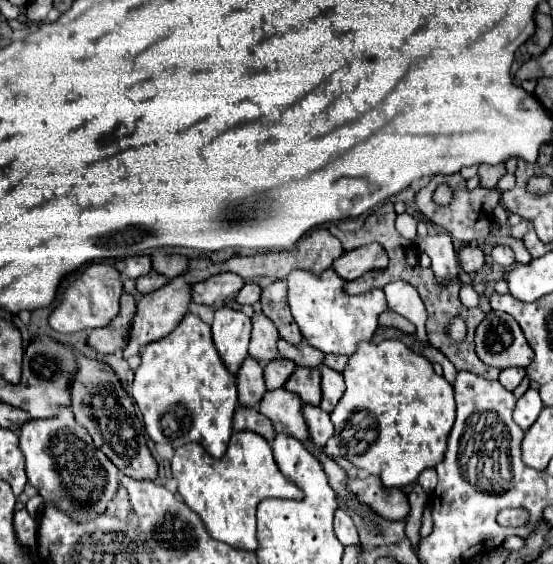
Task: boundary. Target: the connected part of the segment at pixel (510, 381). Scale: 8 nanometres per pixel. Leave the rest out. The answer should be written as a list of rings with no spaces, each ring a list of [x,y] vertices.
[[[509,367],[509,369],[503,369],[503,371],[501,371],[499,383],[501,383],[507,391],[513,391],[513,389],[521,383],[523,377],[525,377],[525,369],[521,369],[521,367]]]

